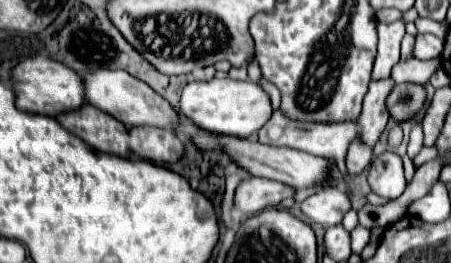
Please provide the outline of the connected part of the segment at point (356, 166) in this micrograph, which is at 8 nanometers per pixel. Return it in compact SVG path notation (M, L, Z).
M358 138L352 142L350 150L348 150L348 158L346 158L346 166L348 166L348 172L352 174L360 174L372 160L372 152L370 148L364 148L364 144L360 146L358 144Z

